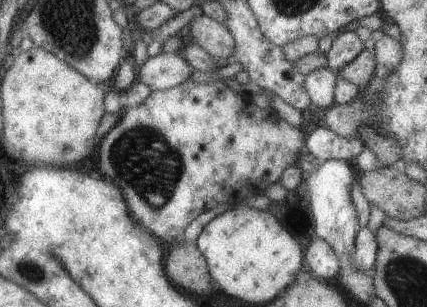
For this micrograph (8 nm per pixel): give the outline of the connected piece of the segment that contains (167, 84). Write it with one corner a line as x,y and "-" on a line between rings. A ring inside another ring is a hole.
163,52
143,63
138,80
152,91
167,90
189,81
193,71
181,53

